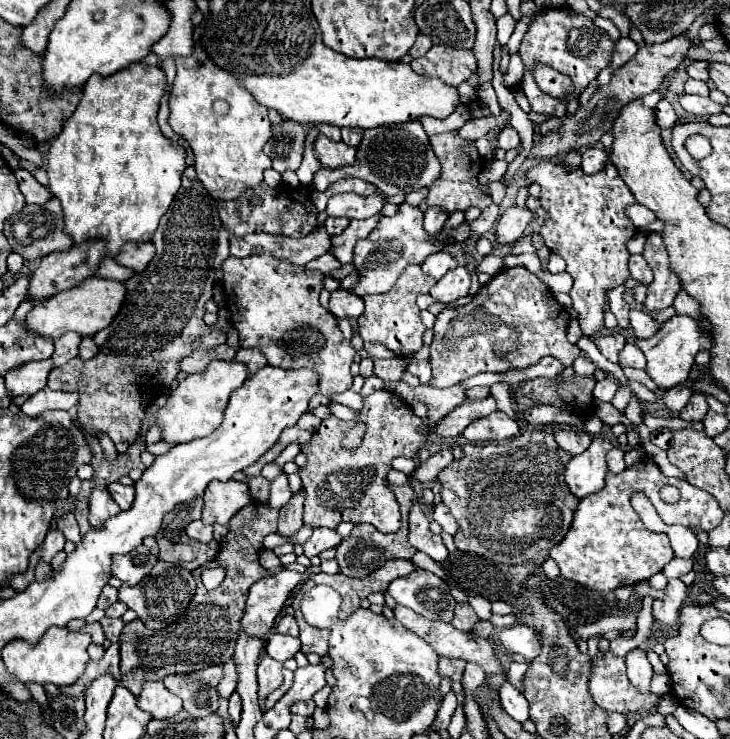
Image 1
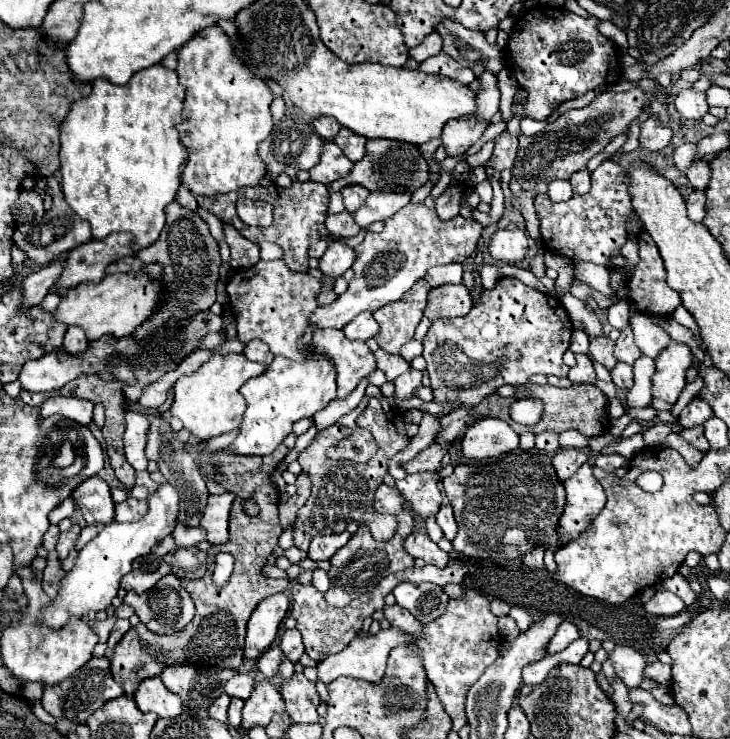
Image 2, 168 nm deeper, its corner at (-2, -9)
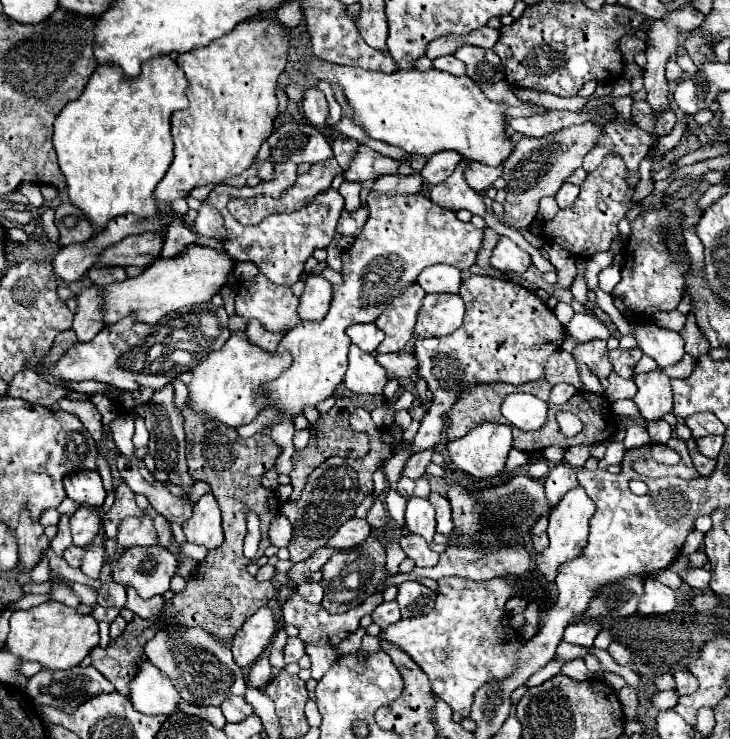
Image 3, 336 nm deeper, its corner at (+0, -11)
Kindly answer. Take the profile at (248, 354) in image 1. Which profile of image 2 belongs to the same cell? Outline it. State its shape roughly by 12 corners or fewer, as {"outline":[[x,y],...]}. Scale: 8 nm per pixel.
{"outline":[[252,340],[244,348],[248,360],[270,366],[274,356],[262,340]]}

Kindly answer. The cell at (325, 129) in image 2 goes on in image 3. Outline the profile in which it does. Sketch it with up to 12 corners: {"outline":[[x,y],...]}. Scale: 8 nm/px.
{"outline":[[318,88],[304,92],[302,110],[318,130],[326,128],[328,102]]}

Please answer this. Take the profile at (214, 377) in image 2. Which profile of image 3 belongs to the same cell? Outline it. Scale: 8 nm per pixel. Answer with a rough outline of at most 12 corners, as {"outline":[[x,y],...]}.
{"outline":[[236,330],[192,368],[192,408],[250,424],[256,392],[292,364]]}

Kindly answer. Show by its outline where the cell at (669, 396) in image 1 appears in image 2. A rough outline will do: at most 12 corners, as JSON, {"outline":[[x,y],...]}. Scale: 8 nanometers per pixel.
{"outline":[[694,400],[680,412],[684,428],[704,424],[712,416],[704,400]]}

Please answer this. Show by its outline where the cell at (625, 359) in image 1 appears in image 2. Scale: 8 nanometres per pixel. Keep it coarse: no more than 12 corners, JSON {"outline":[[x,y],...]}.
{"outline":[[618,362],[612,382],[618,388],[632,388],[634,366]]}

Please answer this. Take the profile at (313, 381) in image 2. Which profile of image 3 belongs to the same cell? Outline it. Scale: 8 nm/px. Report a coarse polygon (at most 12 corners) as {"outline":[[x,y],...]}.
{"outline":[[368,194],[322,322],[278,344],[282,420],[334,394],[346,328],[432,264],[466,270],[482,230],[424,196]]}

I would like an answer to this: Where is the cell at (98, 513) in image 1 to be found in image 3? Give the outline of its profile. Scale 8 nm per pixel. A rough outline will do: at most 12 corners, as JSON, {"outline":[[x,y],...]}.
{"outline":[[98,472],[64,478],[68,498],[100,506],[106,498]]}

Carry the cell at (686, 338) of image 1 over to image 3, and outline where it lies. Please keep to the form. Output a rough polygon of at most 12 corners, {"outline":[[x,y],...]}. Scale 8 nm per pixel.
{"outline":[[634,376],[632,400],[648,422],[672,412],[670,378]]}

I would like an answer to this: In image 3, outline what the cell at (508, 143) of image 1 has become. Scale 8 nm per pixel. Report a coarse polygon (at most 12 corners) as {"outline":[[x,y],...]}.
{"outline":[[478,162],[464,168],[464,180],[482,192],[502,174],[502,166],[488,168]]}

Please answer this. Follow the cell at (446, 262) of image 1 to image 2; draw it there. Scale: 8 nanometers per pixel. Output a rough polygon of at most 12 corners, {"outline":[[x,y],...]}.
{"outline":[[460,264],[434,266],[424,280],[436,288],[460,284]]}

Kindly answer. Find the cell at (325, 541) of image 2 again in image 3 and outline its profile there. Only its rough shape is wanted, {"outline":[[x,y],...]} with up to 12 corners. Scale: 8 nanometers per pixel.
{"outline":[[350,518],[328,540],[332,548],[352,548],[364,542],[370,526]]}

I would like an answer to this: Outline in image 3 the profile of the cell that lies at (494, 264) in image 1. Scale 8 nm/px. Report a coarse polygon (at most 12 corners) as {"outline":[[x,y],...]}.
{"outline":[[426,294],[412,338],[446,336],[460,328],[458,294]]}

